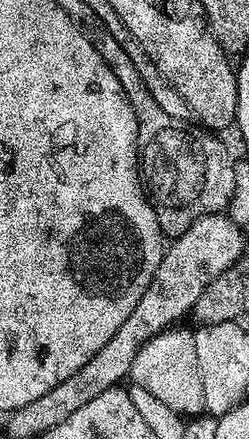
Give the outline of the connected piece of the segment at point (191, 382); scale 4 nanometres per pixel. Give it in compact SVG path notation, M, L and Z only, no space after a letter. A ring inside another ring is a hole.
M174 326L146 342L134 356L129 372L131 383L149 390L154 398L159 398L166 406L186 418L193 418L204 412L202 378L198 372L197 354L193 331Z

